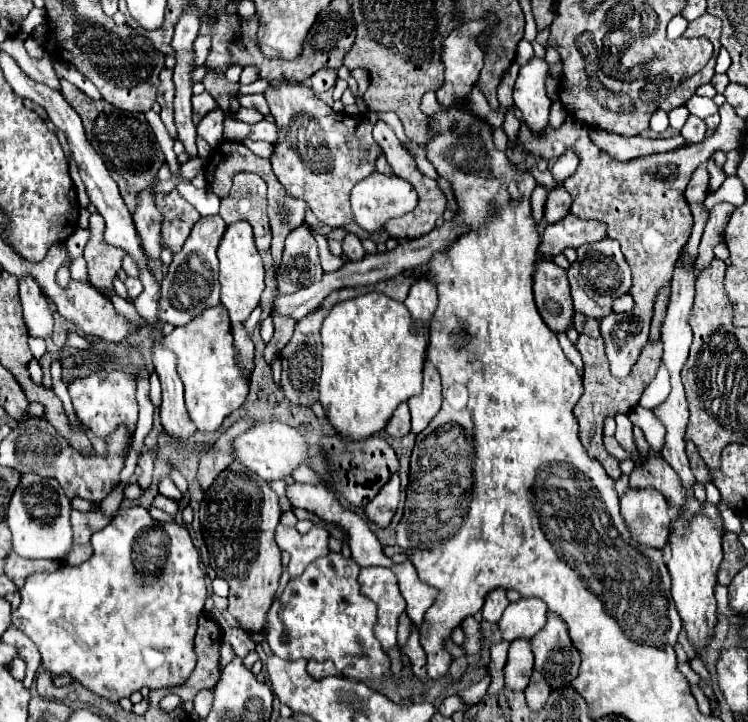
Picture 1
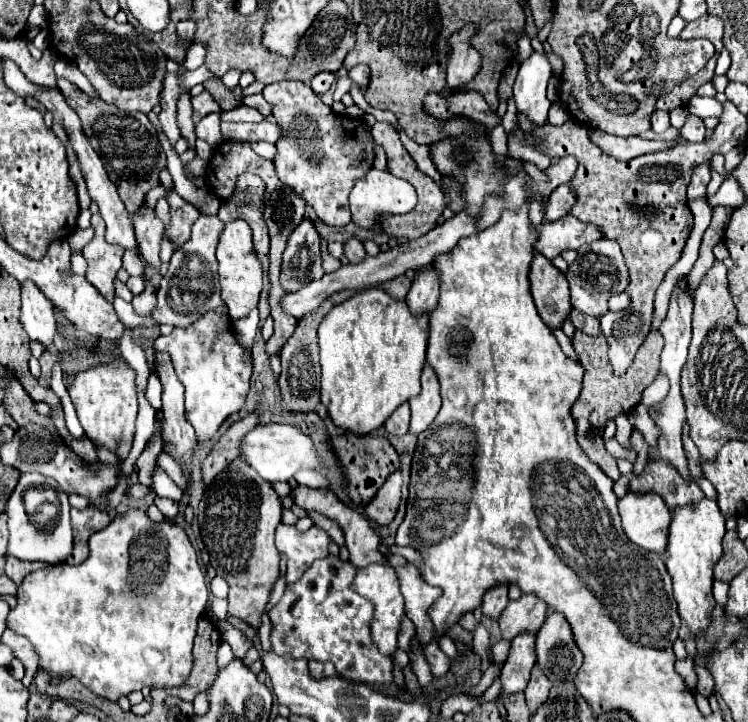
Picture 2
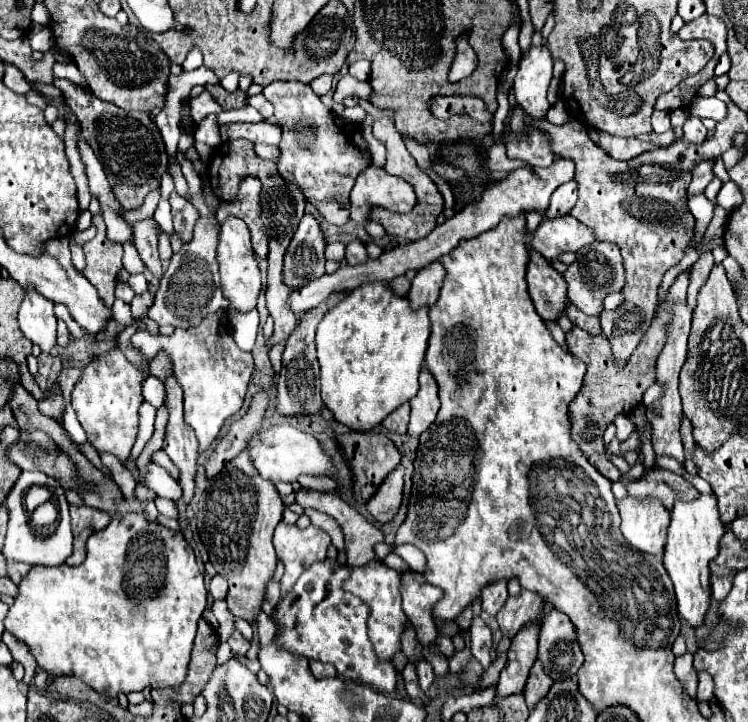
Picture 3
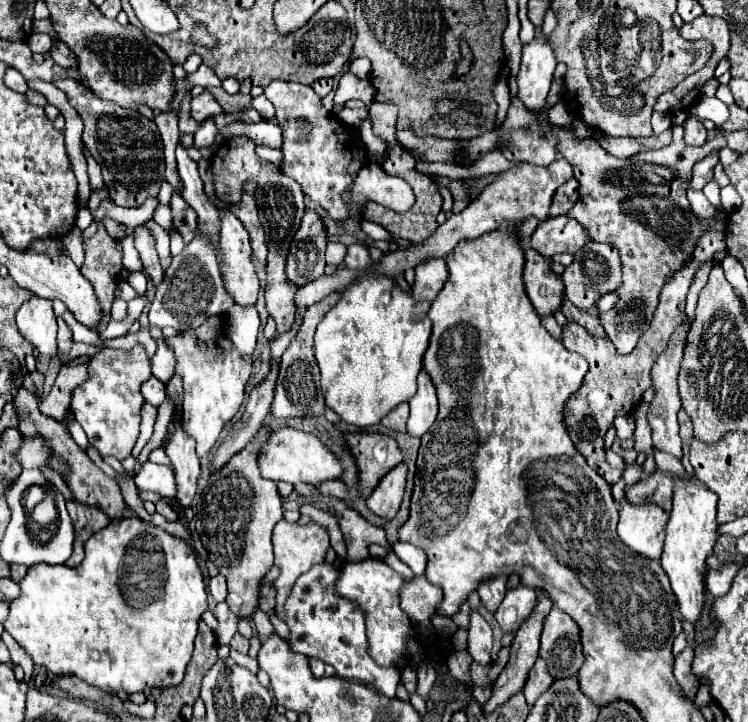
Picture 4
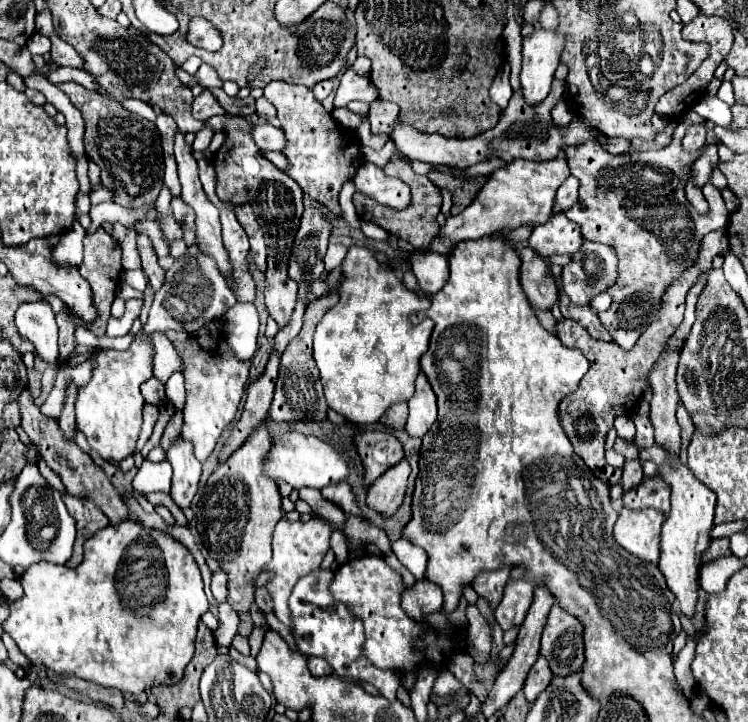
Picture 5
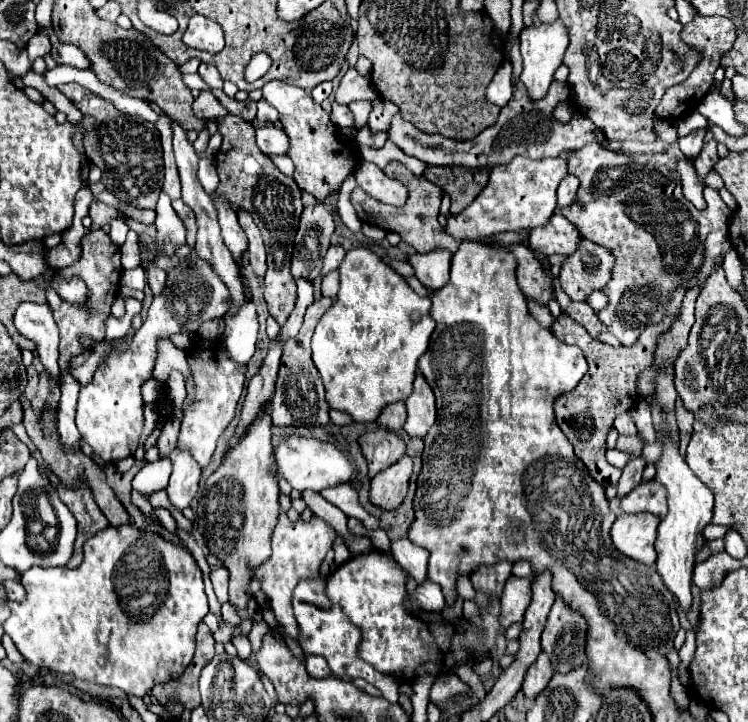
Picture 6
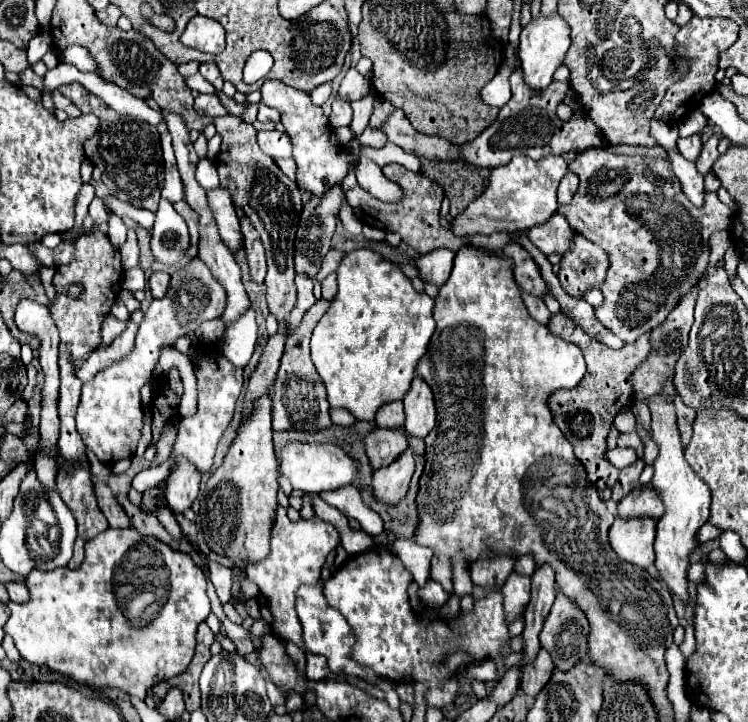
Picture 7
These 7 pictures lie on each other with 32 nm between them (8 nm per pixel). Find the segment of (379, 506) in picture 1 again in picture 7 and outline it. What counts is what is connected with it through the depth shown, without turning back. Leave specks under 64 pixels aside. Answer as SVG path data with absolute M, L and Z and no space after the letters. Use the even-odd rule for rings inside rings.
M406 450L404 456L400 456L400 460L396 460L396 464L390 464L388 468L374 472L372 496L378 502L384 502L388 506L398 504L408 492L412 474L414 474L414 454L410 450Z

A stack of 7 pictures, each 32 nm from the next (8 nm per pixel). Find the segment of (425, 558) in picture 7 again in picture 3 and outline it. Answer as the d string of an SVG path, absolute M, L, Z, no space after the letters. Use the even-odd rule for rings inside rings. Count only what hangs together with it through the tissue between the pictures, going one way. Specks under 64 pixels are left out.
M402 544L402 546L394 546L392 552L396 552L398 556L402 556L406 560L406 564L410 568L414 568L416 572L422 572L424 570L424 554L422 550L418 550L416 546L412 544Z

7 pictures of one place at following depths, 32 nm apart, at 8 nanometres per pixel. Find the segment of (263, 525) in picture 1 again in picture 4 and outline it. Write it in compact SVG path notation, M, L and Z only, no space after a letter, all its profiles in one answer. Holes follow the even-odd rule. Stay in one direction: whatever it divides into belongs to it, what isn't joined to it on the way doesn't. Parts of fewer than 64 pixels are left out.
M262 432L220 472L210 476L200 506L196 506L196 530L208 550L208 558L228 580L226 602L238 618L252 618L258 608L262 580L274 566L272 530L284 512L276 482L264 480L256 468L256 450L260 444L264 444Z

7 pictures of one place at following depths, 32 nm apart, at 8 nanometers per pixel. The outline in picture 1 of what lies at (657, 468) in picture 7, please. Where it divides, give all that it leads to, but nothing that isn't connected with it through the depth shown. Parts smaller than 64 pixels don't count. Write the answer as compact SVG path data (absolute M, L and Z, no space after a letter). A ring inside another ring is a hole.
M704 502L704 512L694 516L690 524L686 520L676 518L674 522L674 534L670 536L670 560L668 560L668 570L672 578L672 598L676 602L676 608L682 616L688 642L692 644L696 656L702 656L702 648L710 642L714 636L718 616L716 616L716 598L714 598L714 588L718 584L718 568L722 562L722 518L718 510Z

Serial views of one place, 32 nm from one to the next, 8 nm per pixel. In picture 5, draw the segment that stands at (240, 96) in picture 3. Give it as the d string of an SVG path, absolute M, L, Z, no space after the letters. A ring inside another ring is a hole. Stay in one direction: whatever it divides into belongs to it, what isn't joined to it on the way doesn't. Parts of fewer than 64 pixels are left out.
M210 88L210 92L216 96L216 100L220 102L220 106L228 112L228 114L238 114L244 116L244 112L254 112L254 98L238 98L238 96L228 96L222 88Z

